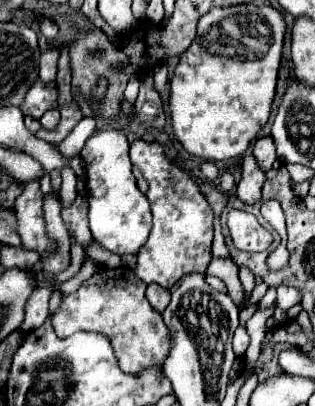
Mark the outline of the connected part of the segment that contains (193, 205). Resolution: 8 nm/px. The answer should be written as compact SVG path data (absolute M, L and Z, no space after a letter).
M136 139L130 145L130 161L134 167L142 171L150 189L146 193L152 205L154 225L146 245L138 251L138 263L134 273L144 283L160 283L162 287L174 285L182 275L194 271L206 271L212 259L212 223L214 213L210 203L206 201L204 193L196 179L174 165L168 157L164 157L160 143L146 143Z

